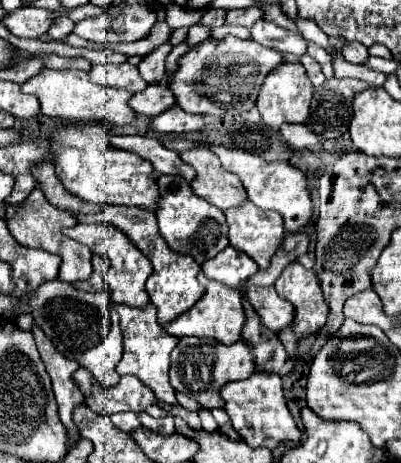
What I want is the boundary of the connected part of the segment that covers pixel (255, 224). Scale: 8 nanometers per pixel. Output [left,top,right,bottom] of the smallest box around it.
[226,201,284,269]

